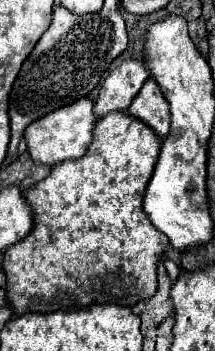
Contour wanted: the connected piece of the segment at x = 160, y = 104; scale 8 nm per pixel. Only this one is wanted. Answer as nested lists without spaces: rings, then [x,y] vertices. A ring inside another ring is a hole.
[[[153,78],[143,84],[139,94],[131,102],[129,114],[149,124],[157,136],[165,138],[169,134],[169,106],[159,84],[155,84]]]

